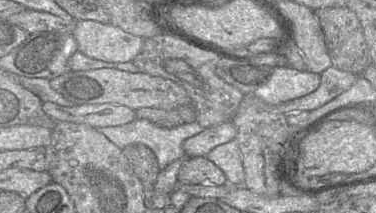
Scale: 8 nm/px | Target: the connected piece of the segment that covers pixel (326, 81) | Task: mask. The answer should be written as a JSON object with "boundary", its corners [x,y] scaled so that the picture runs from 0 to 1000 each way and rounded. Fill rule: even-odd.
{"boundary":[[[880,305],[851,362],[851,399],[835,432],[726,502],[758,540],[795,521],[827,526],[923,427],[947,385],[952,352]]]}

